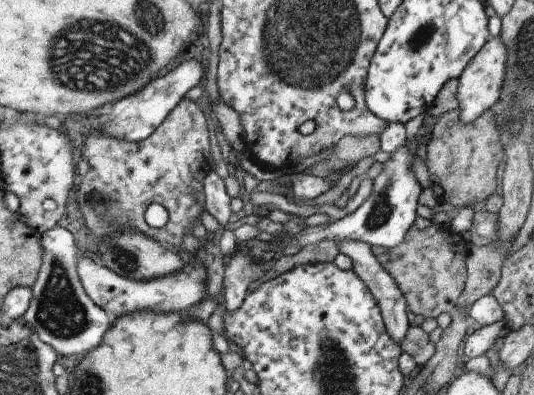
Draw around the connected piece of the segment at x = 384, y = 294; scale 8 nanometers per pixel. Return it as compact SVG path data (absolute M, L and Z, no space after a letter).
M343 240L336 243L339 253L344 253L353 262L352 270L366 283L378 303L381 310L384 324L392 338L396 339L402 347L402 339L407 333L410 323L407 319L406 299L403 299L403 292L400 290L398 283L393 279L392 275L382 268L382 263L375 257L372 252L372 245L367 242L358 242L355 240Z

